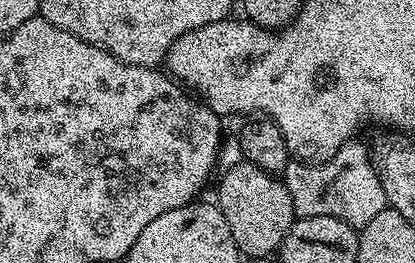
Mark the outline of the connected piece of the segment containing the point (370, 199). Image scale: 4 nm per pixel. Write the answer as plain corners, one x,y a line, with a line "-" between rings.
358,139
346,141
344,147
327,161
311,163
292,159
287,163
284,180
288,195
292,195
292,207
297,218
332,215
361,229
388,207
384,187
374,170
371,150
367,146
365,149
360,142

